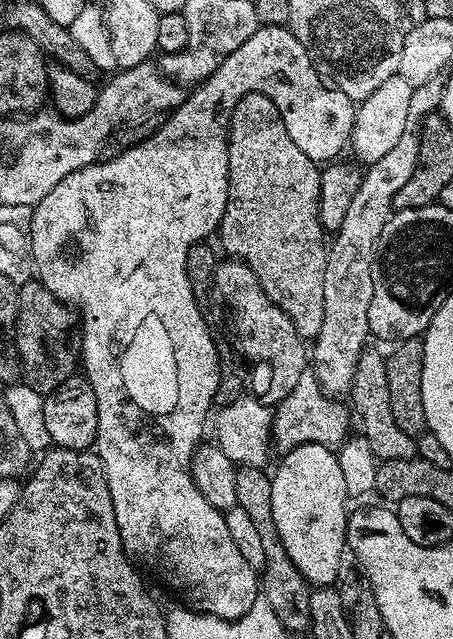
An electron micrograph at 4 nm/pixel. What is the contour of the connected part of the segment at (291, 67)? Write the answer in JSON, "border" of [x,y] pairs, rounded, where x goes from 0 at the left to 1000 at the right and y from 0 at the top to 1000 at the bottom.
{"border":[[[570,41],[563,53],[519,78],[461,121],[437,130],[408,156],[371,177],[364,185],[364,196],[333,216],[289,228],[272,241],[263,241],[243,250],[225,249],[221,254],[194,257],[190,263],[166,266],[104,304],[84,319],[73,321],[73,340],[68,354],[60,358],[68,391],[73,393],[73,416],[79,437],[88,438],[121,466],[130,466],[139,474],[159,479],[174,490],[174,505],[179,509],[179,562],[183,571],[183,587],[196,596],[201,610],[210,610],[210,635],[219,635],[219,673],[214,674],[214,693],[210,706],[214,715],[227,723],[227,736],[236,748],[236,761],[245,767],[245,786],[254,792],[254,817],[263,823],[267,847],[276,856],[278,865],[296,878],[322,883],[338,895],[349,895],[369,912],[382,920],[402,920],[408,925],[415,950],[455,958],[459,964],[481,964],[494,970],[525,970],[563,948],[572,937],[572,895],[554,886],[554,879],[543,879],[536,867],[528,867],[528,859],[519,856],[519,847],[510,844],[510,829],[501,829],[497,803],[488,801],[448,773],[439,773],[439,761],[430,761],[430,748],[422,739],[422,723],[437,695],[446,693],[453,676],[453,656],[461,651],[461,642],[472,637],[477,606],[483,604],[486,585],[492,577],[490,567],[479,565],[479,538],[470,534],[470,526],[461,521],[461,513],[453,509],[453,495],[448,482],[435,476],[430,460],[424,459],[422,444],[413,432],[413,397],[415,391],[430,380],[459,377],[461,363],[481,362],[488,343],[497,333],[497,324],[506,315],[506,255],[501,241],[506,239],[506,186],[528,160],[556,144],[581,147],[607,160],[616,178],[631,185],[642,185],[642,205],[651,216],[651,228],[678,241],[678,247],[702,254],[735,254],[746,249],[753,236],[764,236],[779,210],[779,178],[784,174],[781,158],[766,153],[733,130],[713,124],[711,114],[702,113],[691,89],[682,80],[671,75],[638,49],[627,44],[589,44]]]}

